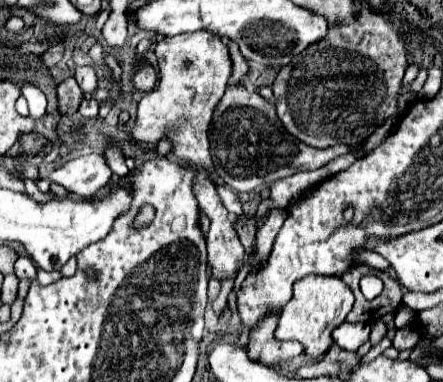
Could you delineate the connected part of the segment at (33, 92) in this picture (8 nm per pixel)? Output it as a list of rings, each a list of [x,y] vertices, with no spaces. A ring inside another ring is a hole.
[[[24,82],[24,84],[22,84],[22,96],[28,100],[30,114],[32,114],[34,118],[40,118],[40,116],[46,114],[46,96],[44,96],[44,92],[42,92],[36,84]]]

